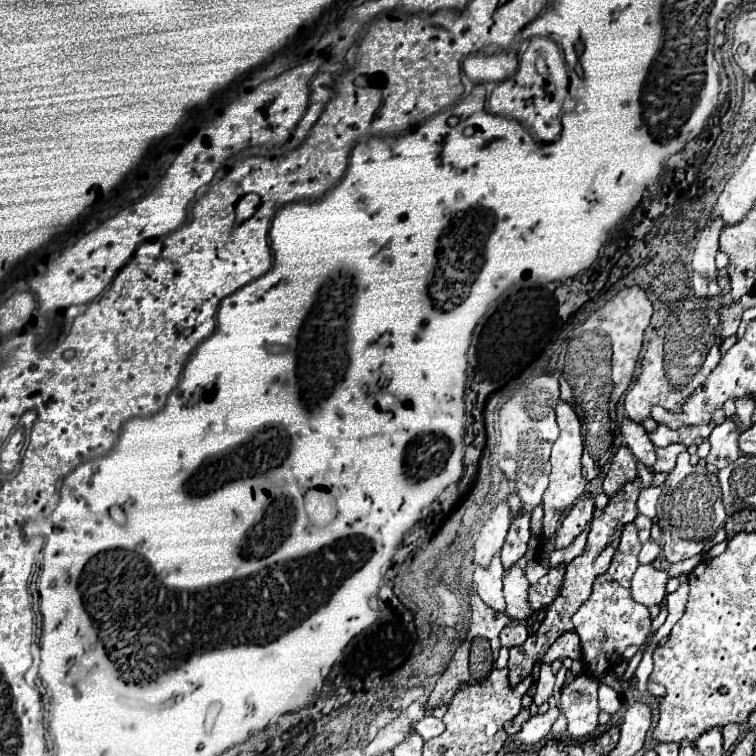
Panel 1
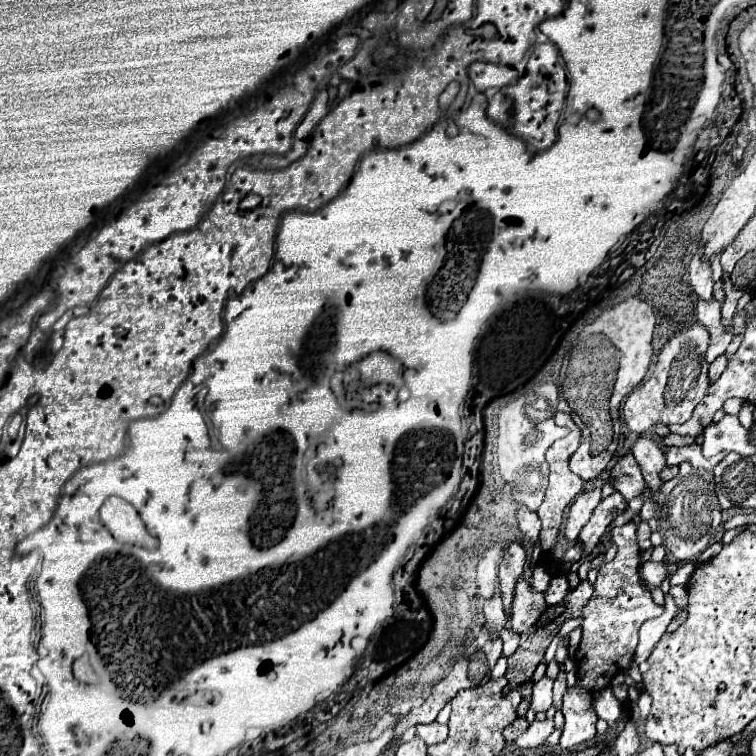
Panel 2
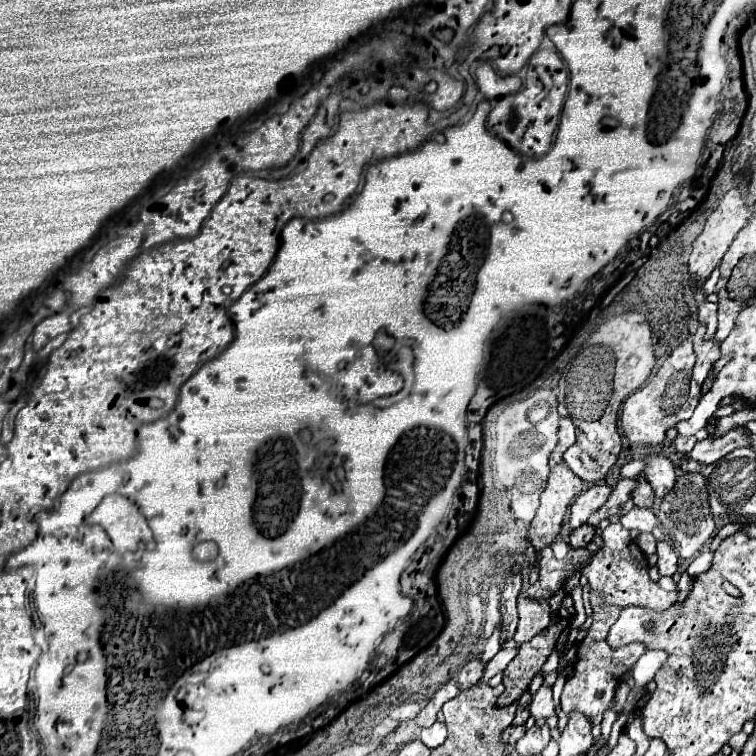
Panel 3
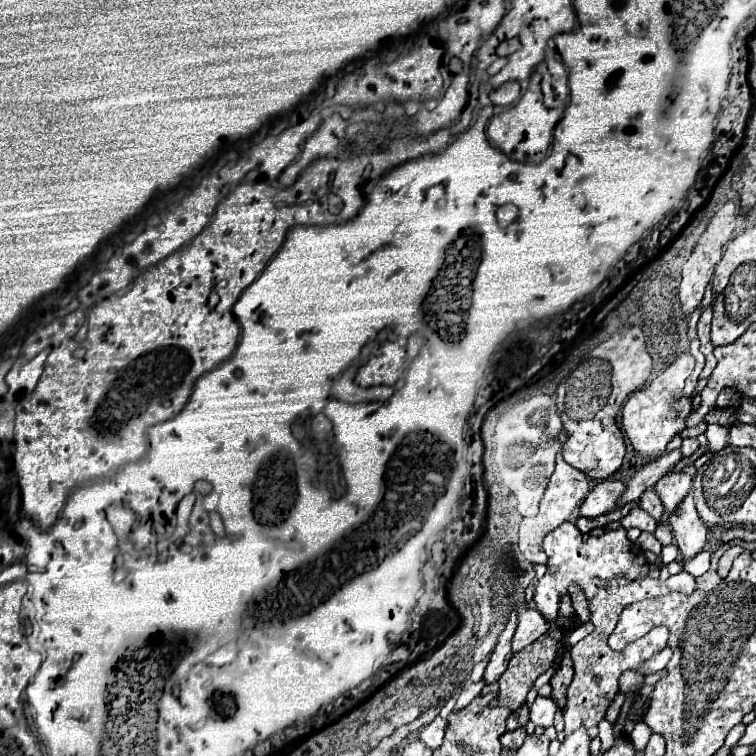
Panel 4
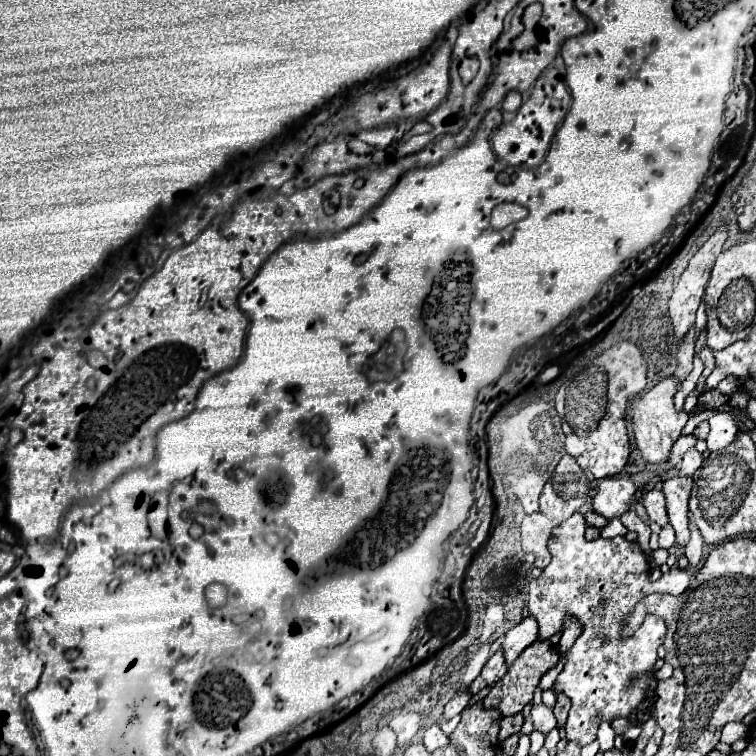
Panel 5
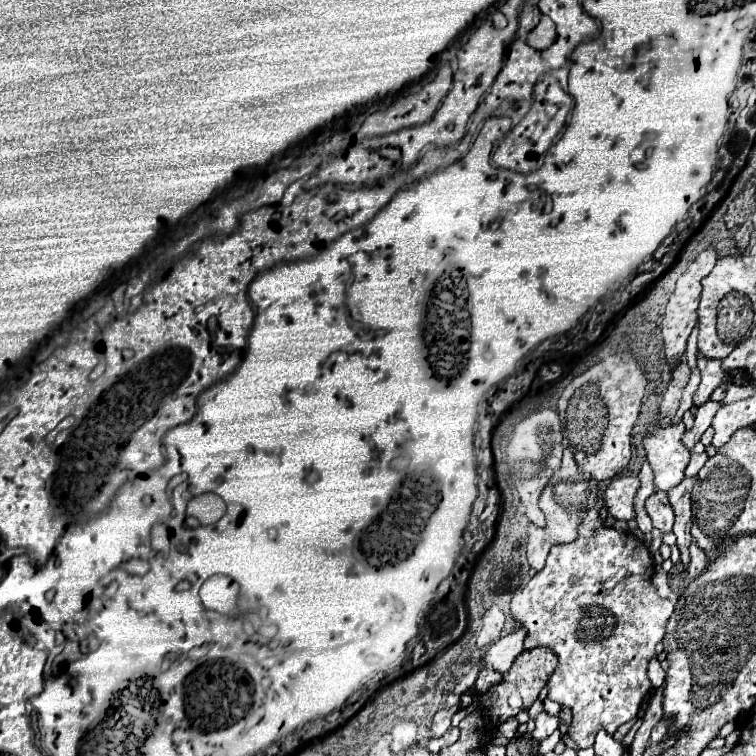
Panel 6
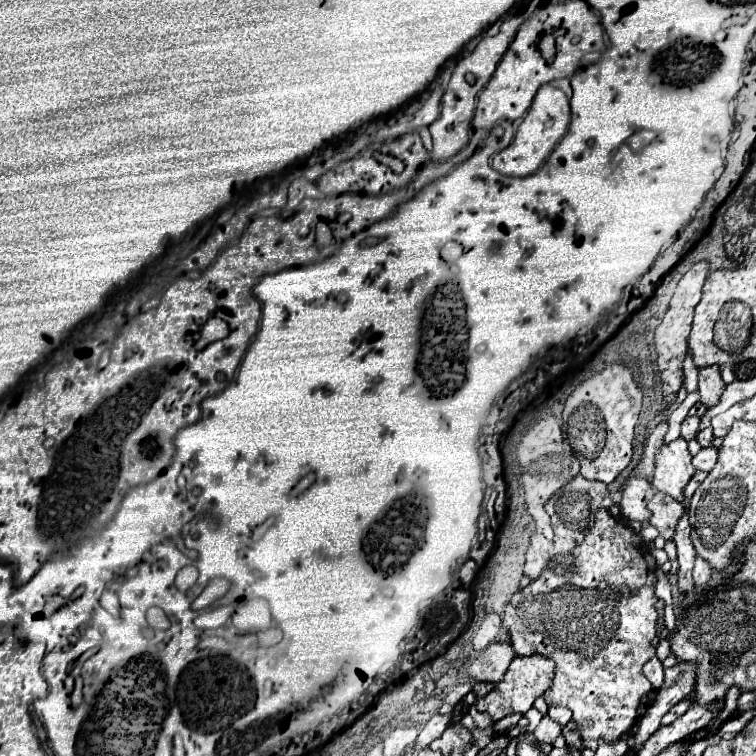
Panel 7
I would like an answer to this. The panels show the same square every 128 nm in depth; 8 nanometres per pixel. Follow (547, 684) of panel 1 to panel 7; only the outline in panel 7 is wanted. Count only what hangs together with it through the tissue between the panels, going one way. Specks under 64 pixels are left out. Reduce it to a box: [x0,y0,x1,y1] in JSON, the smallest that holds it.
[534,716,562,744]

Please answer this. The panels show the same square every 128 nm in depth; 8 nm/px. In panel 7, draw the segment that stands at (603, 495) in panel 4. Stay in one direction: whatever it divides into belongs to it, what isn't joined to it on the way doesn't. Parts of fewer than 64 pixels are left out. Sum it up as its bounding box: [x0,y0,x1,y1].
[620,476,654,522]

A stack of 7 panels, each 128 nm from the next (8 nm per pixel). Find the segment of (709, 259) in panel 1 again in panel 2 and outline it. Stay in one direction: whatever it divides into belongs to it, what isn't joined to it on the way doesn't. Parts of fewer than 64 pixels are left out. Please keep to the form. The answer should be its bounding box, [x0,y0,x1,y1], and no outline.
[690,248,714,300]

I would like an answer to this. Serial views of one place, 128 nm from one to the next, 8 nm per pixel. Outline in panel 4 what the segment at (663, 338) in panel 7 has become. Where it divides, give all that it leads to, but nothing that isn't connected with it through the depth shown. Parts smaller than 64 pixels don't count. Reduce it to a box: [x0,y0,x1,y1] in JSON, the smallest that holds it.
[680,202,736,314]

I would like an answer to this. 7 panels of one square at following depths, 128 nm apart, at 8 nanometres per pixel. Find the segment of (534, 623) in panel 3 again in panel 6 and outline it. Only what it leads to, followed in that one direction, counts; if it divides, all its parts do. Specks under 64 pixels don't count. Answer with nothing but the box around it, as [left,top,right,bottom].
[484,628,526,674]

